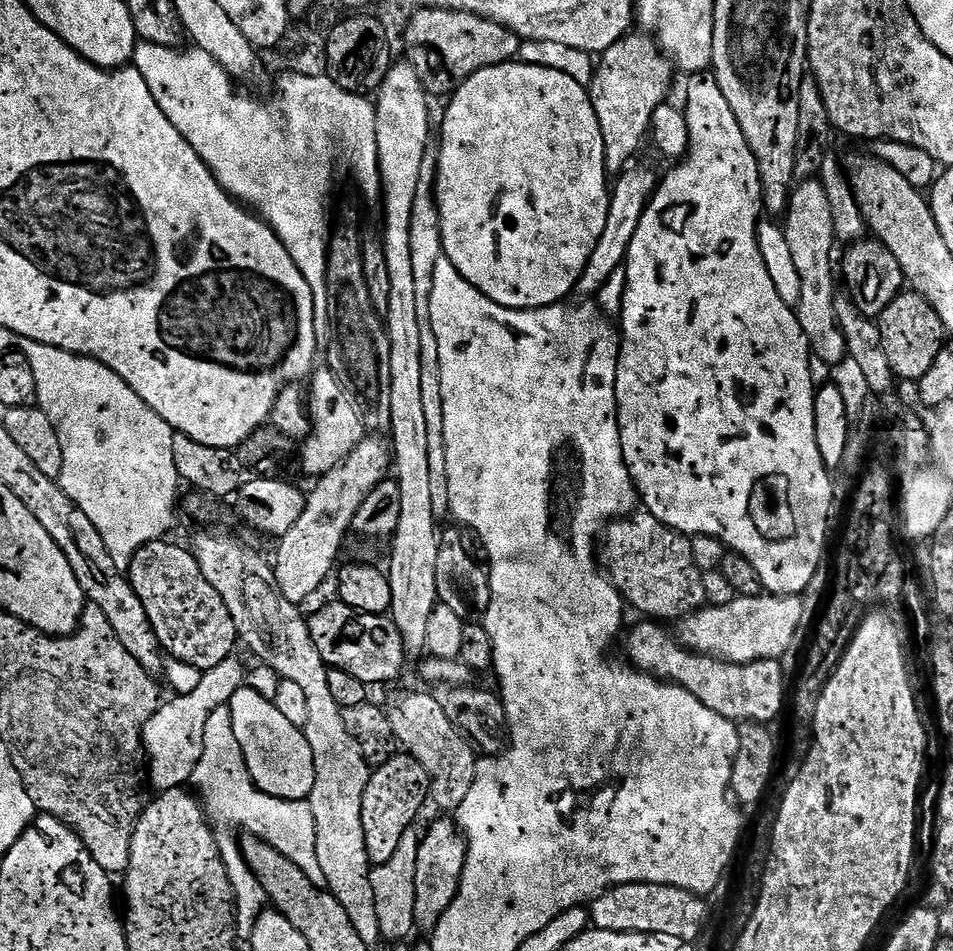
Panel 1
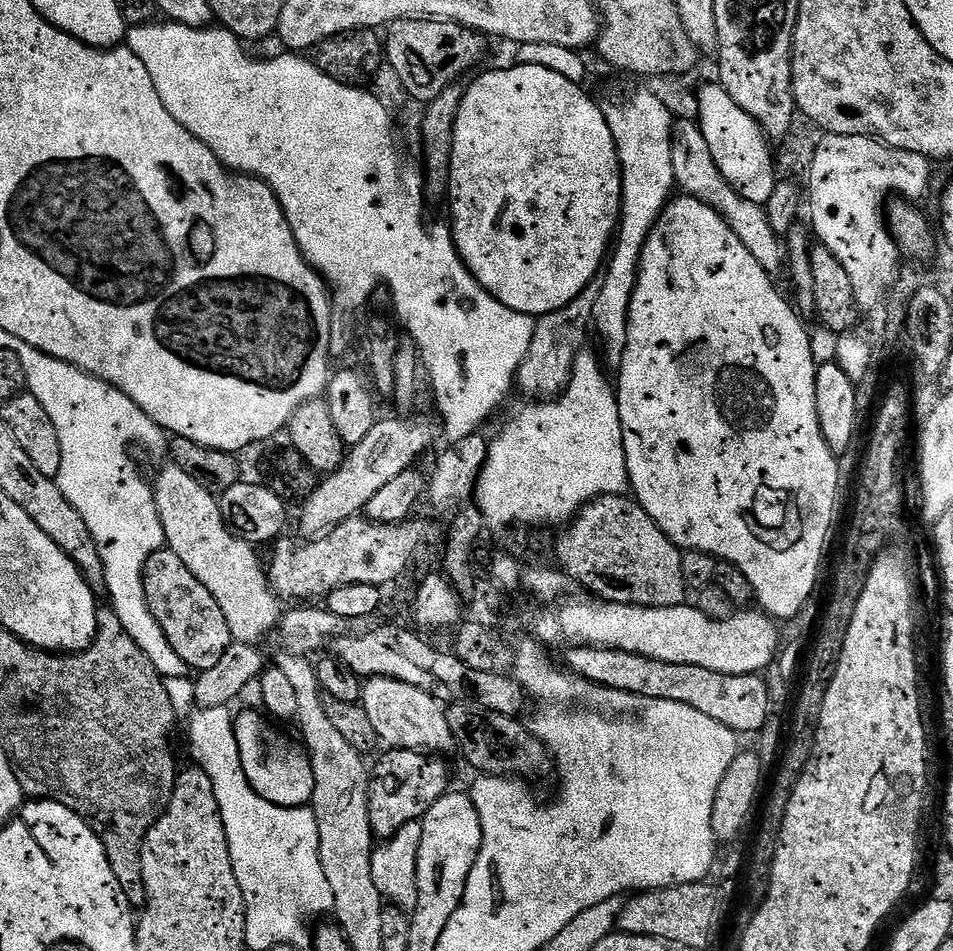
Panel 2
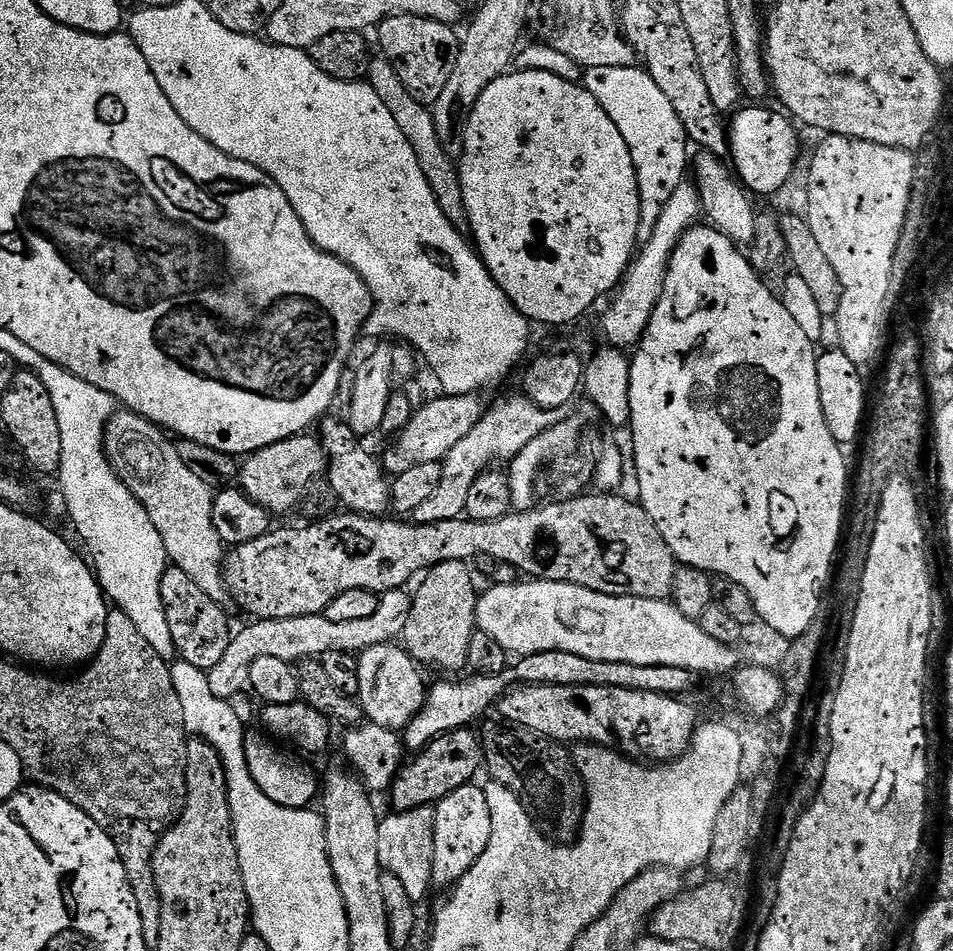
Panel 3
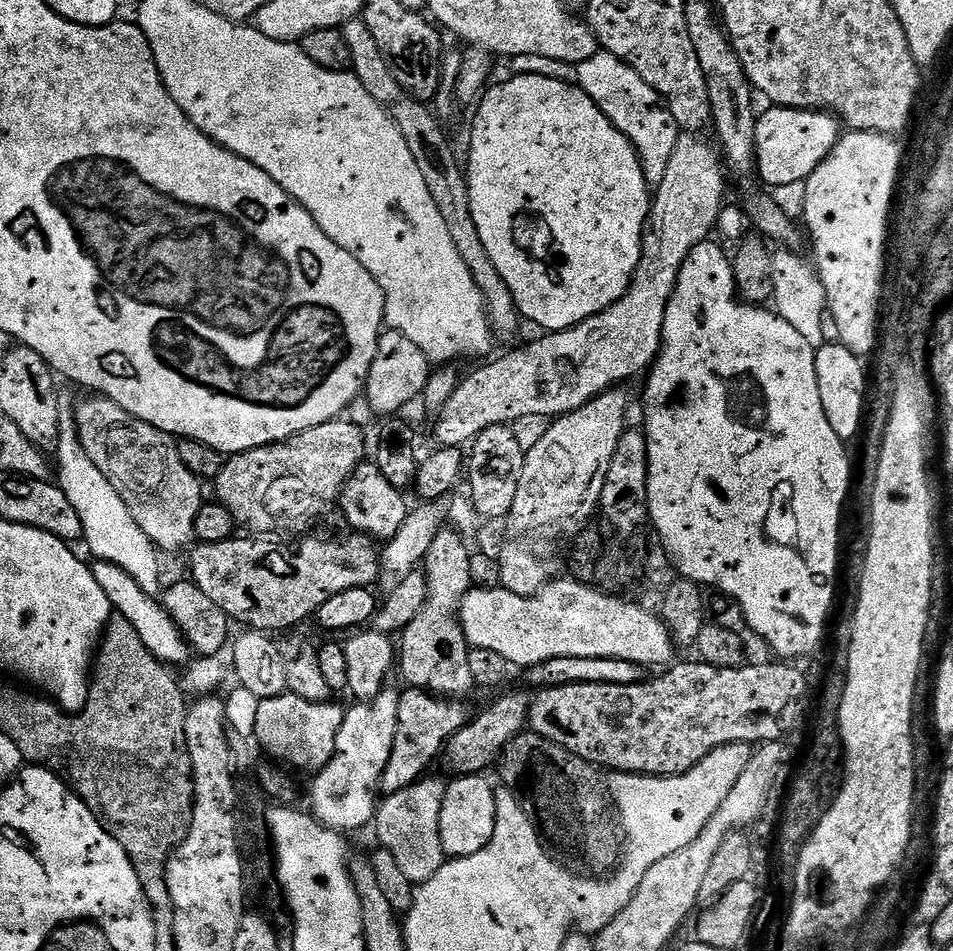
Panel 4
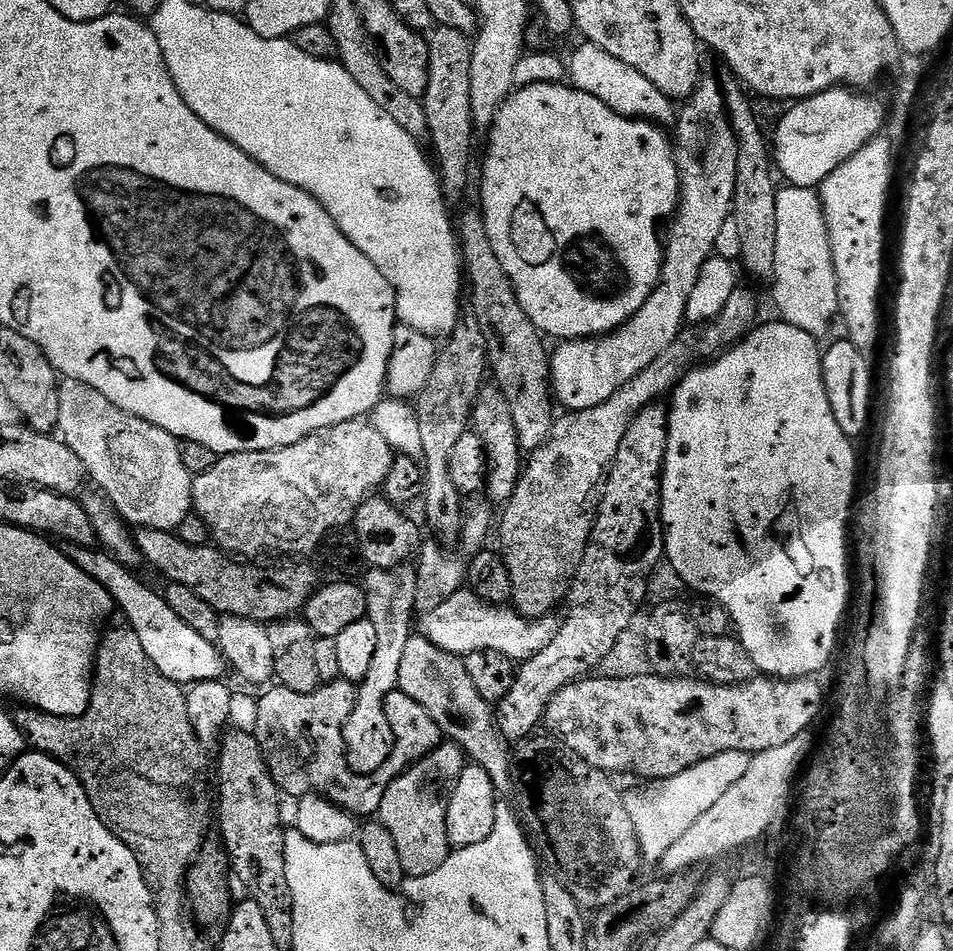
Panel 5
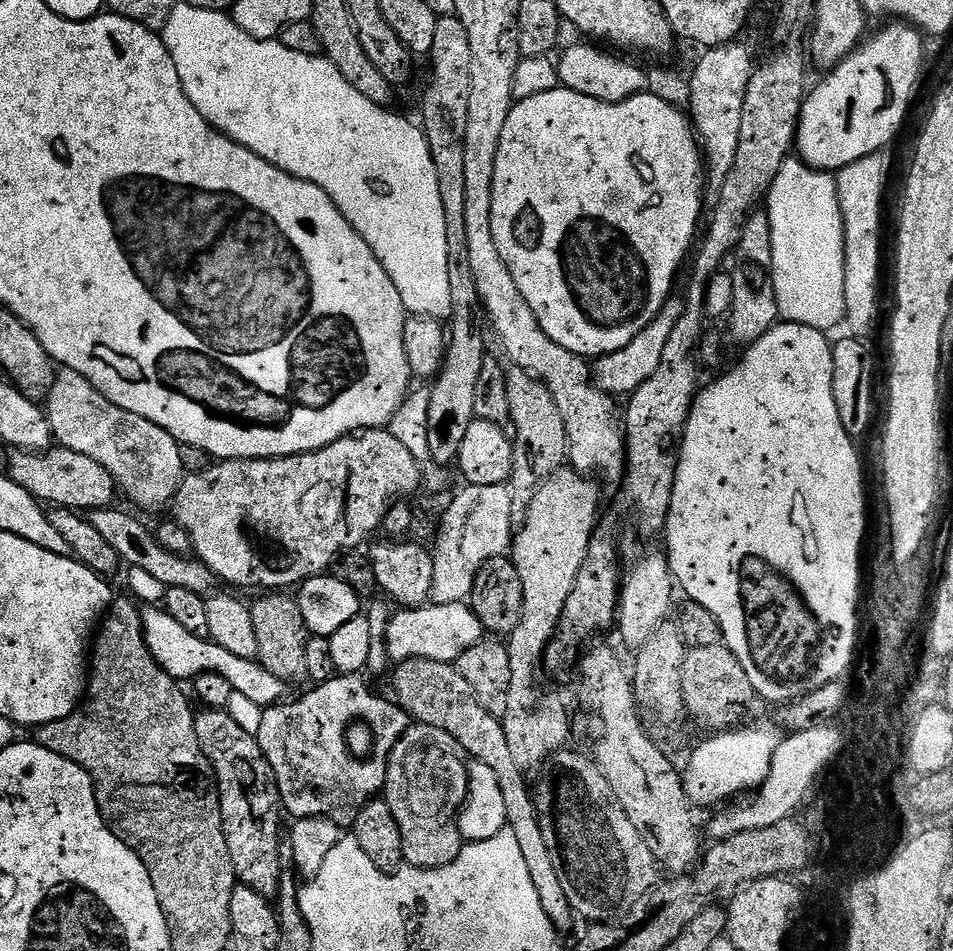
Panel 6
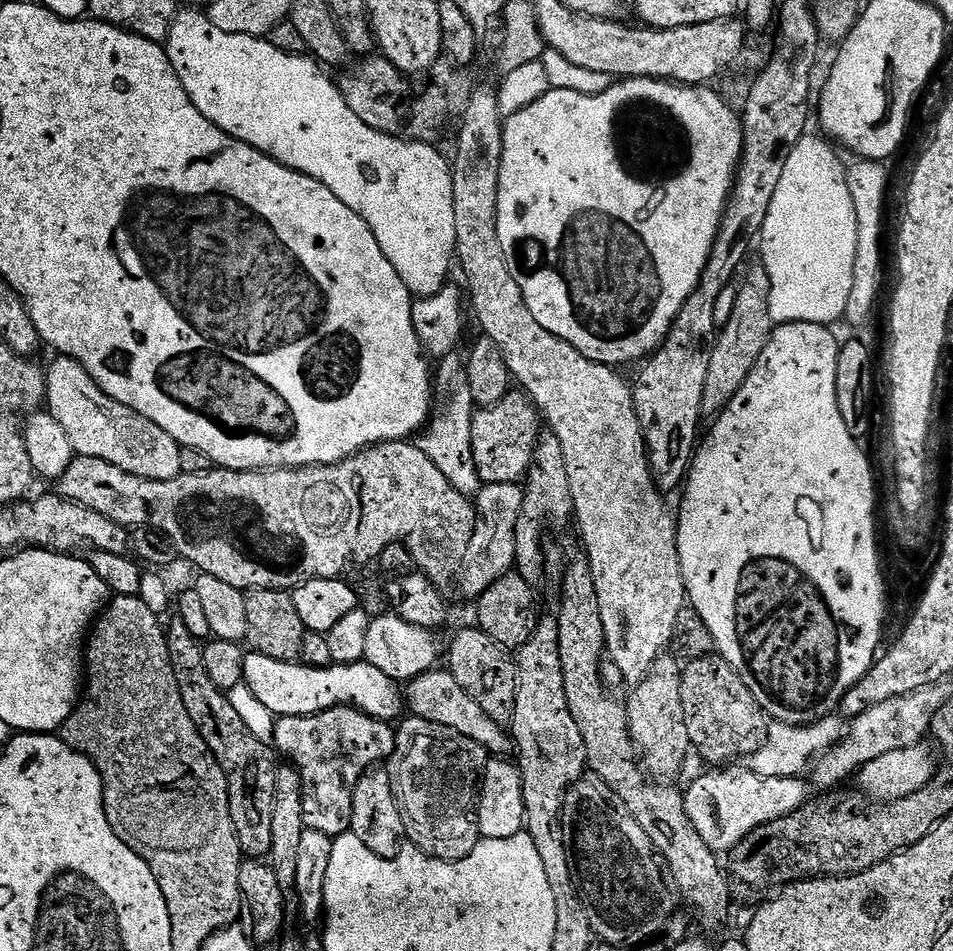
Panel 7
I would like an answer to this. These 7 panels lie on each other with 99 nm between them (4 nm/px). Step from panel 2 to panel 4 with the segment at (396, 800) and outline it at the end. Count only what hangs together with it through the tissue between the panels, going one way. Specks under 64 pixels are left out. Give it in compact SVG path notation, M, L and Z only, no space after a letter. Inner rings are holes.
M508 690L500 696L480 717L469 719L451 738L446 741L442 753L442 764L453 777L475 776L487 773L488 767L495 765L504 754L504 748L516 736L525 731L528 722L529 693Z

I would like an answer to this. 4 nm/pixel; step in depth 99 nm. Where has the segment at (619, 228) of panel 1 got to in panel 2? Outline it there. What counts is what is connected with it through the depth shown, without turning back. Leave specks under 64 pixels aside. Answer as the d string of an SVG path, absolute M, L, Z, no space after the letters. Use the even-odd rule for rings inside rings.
M591 280L586 290L582 290L582 294L574 298L574 302L566 302L562 310L554 310L535 321L536 329L530 342L530 350L520 364L520 371L515 378L518 388L532 396L528 398L536 402L551 402L564 393L572 377L572 363L585 347L584 339L590 336L594 302L599 293L600 280Z

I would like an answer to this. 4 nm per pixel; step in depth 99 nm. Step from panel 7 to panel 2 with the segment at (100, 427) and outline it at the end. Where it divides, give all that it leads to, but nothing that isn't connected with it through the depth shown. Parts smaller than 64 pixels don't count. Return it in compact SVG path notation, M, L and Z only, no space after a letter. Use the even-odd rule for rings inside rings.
M169 463L154 480L156 505L162 518L166 546L190 569L190 574L214 594L214 602L222 609L230 634L238 644L261 643L263 636L275 633L286 608L268 581L265 561L255 547L239 540L222 518L219 499L206 491L186 470Z

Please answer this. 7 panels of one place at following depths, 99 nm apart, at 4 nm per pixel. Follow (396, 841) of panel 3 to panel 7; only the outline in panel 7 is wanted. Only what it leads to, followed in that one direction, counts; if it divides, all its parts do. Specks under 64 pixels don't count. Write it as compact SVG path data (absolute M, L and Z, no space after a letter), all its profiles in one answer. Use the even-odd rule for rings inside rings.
M417 716L401 719L396 728L396 748L386 764L394 798L398 802L401 814L404 815L407 839L418 850L436 860L466 858L482 839L474 813L478 807L478 789L482 783L482 769L486 760L483 755L476 756L476 752L478 753L478 746L470 738L446 726L426 722Z

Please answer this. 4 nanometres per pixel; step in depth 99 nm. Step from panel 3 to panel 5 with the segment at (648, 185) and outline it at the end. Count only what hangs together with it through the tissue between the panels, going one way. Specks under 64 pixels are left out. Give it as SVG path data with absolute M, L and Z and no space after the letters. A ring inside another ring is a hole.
M587 42L572 56L572 64L567 65L566 72L570 77L571 87L579 92L598 98L606 106L610 106L619 116L630 116L633 120L647 120L657 126L668 126L675 121L678 112L673 101L668 99L650 78L642 78L634 66L626 66L626 62L618 62L614 54L606 54L602 46L594 46Z

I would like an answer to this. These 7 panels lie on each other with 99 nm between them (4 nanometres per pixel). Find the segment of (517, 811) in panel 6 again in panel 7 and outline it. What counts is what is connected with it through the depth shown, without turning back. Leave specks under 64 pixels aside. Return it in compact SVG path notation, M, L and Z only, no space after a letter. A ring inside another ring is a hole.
M433 670L423 672L421 676L415 676L413 680L406 684L406 708L412 716L422 718L426 722L434 722L438 726L446 726L466 738L470 738L485 753L491 754L496 758L504 758L513 751L514 745L512 737L499 724L458 686L458 678L454 678L447 670ZM441 671L441 672L440 672ZM485 748L485 750L484 750ZM488 751L488 752L487 752Z

